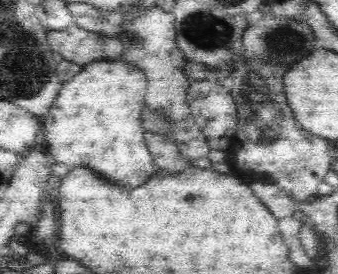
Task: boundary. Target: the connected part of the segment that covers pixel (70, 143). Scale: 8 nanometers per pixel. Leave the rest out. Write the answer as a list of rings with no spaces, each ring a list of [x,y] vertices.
[[[95,58],[82,66],[76,76],[62,83],[62,91],[53,108],[46,118],[41,119],[42,131],[56,163],[62,163],[66,169],[72,169],[78,163],[88,163],[90,168],[98,169],[98,173],[110,177],[122,187],[134,187],[148,181],[158,167],[151,156],[146,143],[147,133],[143,129],[143,112],[147,108],[146,88],[147,79],[142,67],[124,58]]]

